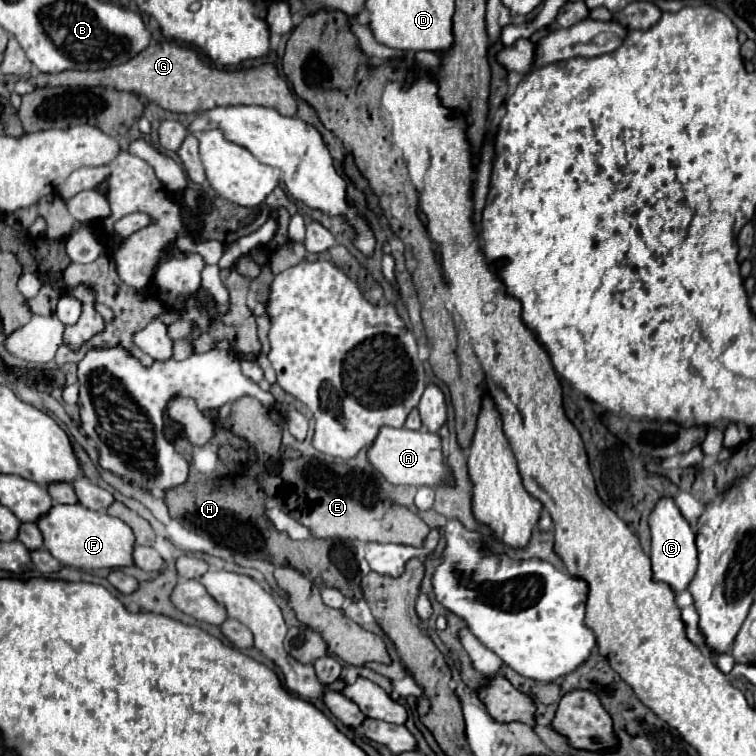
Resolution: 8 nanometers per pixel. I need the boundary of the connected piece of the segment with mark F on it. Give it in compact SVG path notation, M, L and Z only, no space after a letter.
M53 505L53 509L39 519L39 529L45 539L45 549L63 565L75 569L119 569L131 567L135 535L127 523L103 511L91 511L83 505Z

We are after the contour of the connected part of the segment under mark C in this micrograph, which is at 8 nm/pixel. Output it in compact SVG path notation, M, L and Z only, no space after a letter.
M661 497L657 501L655 509L649 515L649 531L651 531L649 557L653 561L655 581L663 581L663 583L671 585L673 591L685 591L689 581L693 579L695 567L697 567L695 533L671 497Z

